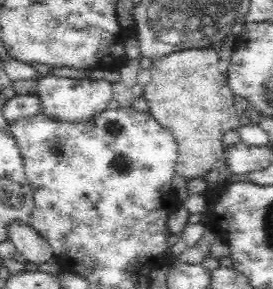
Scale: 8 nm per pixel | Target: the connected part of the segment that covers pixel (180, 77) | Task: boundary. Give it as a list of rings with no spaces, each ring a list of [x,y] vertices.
[[[216,48],[188,49],[154,58],[150,71],[152,78],[144,89],[143,99],[149,105],[148,113],[170,131],[177,142],[179,157],[175,167],[176,175],[186,180],[205,178],[214,168],[218,157],[225,154],[222,151],[225,135],[241,126],[240,116],[233,106],[234,95]]]

